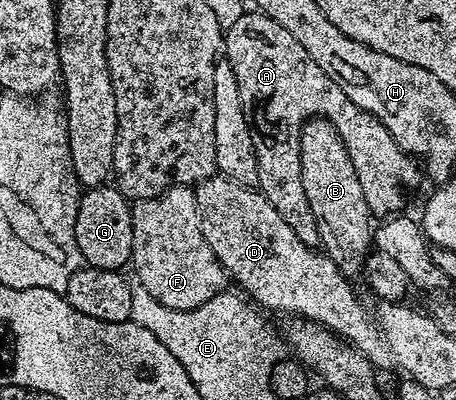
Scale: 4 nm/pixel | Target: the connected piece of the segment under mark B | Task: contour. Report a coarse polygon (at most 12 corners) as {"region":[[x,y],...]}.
{"region":[[325,120],[300,127],[302,190],[319,247],[359,277],[374,220]]}

